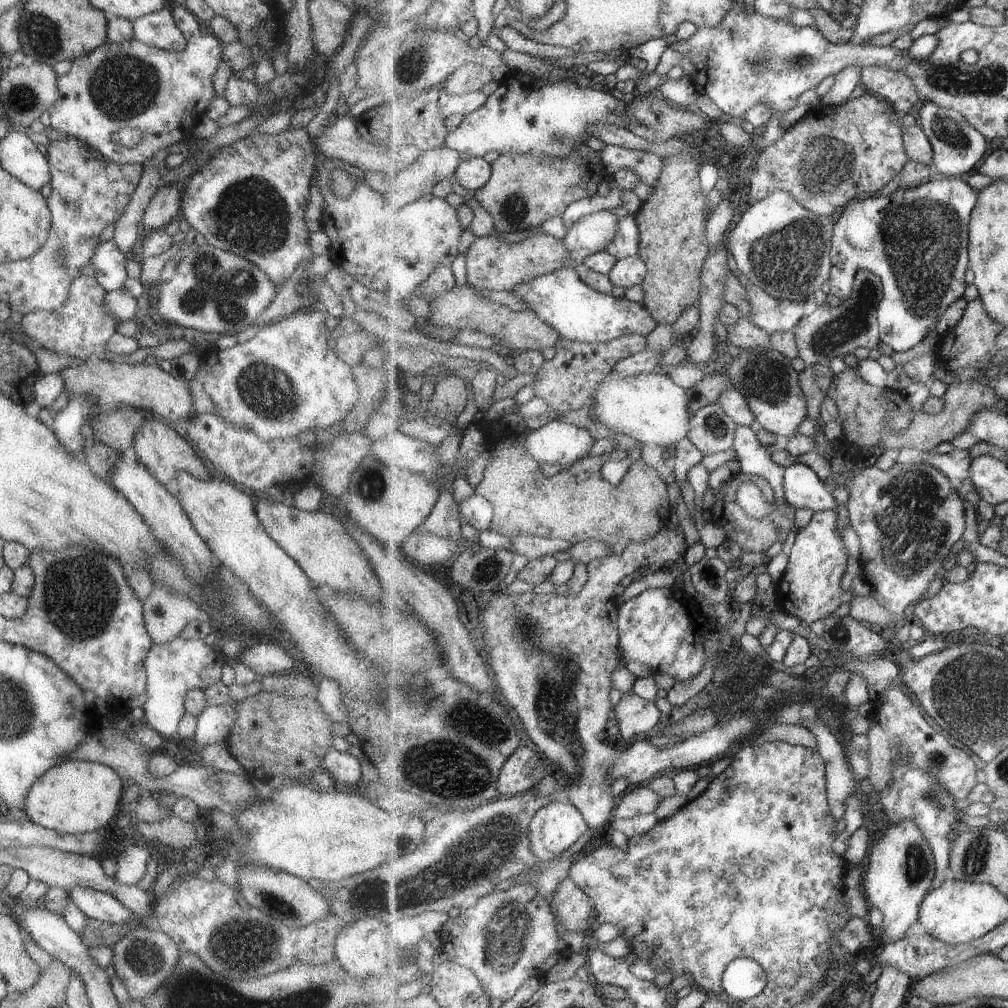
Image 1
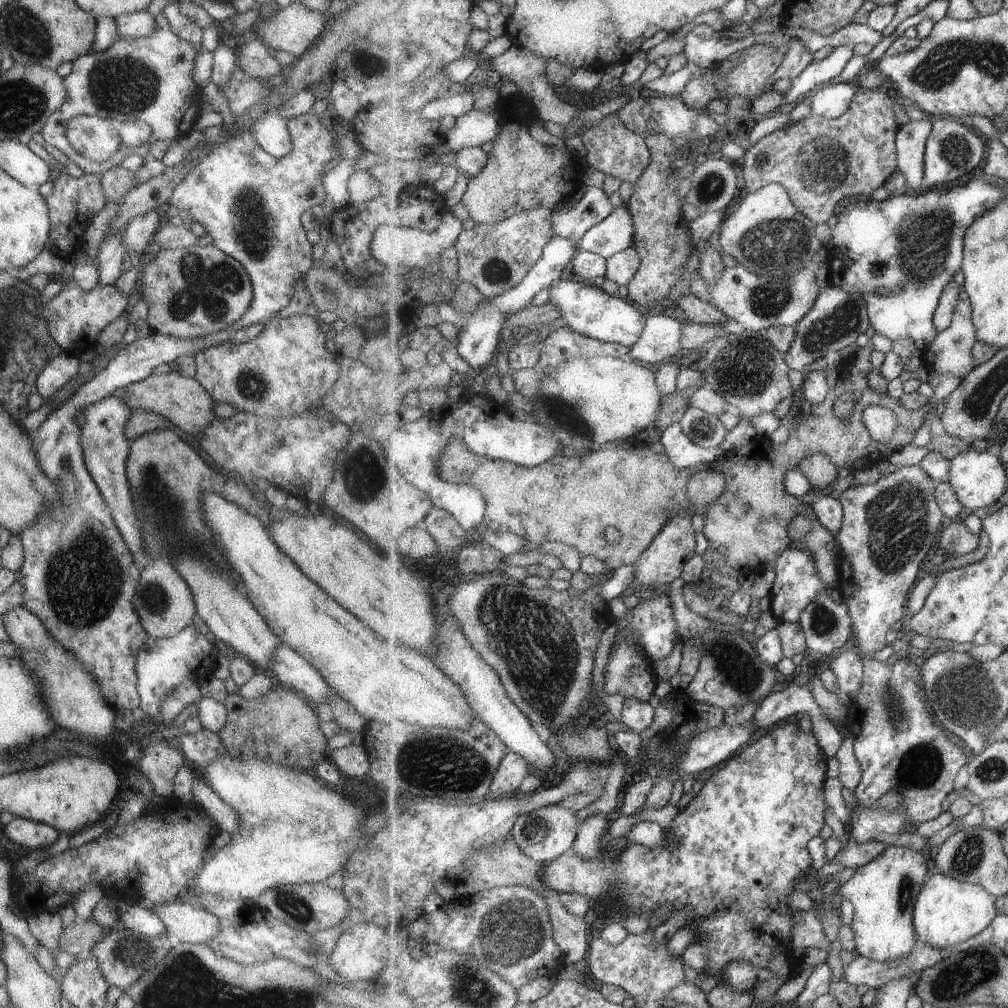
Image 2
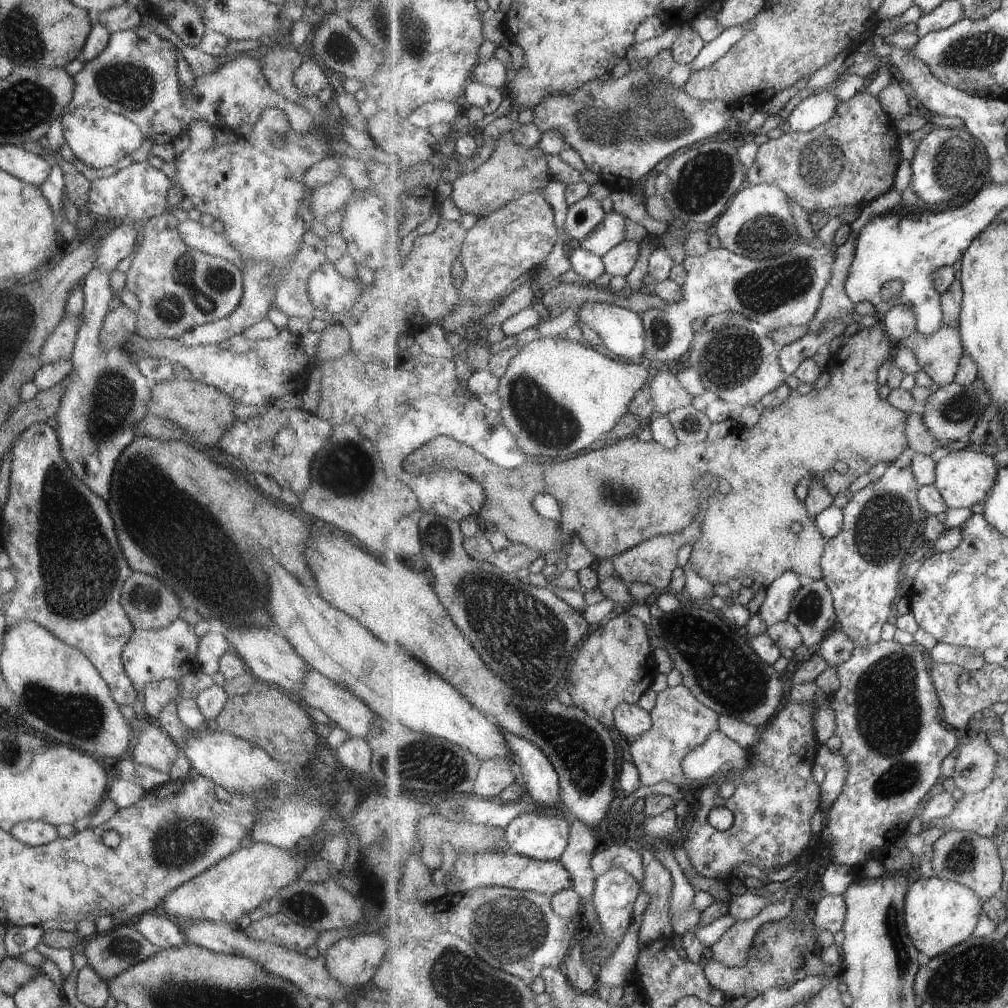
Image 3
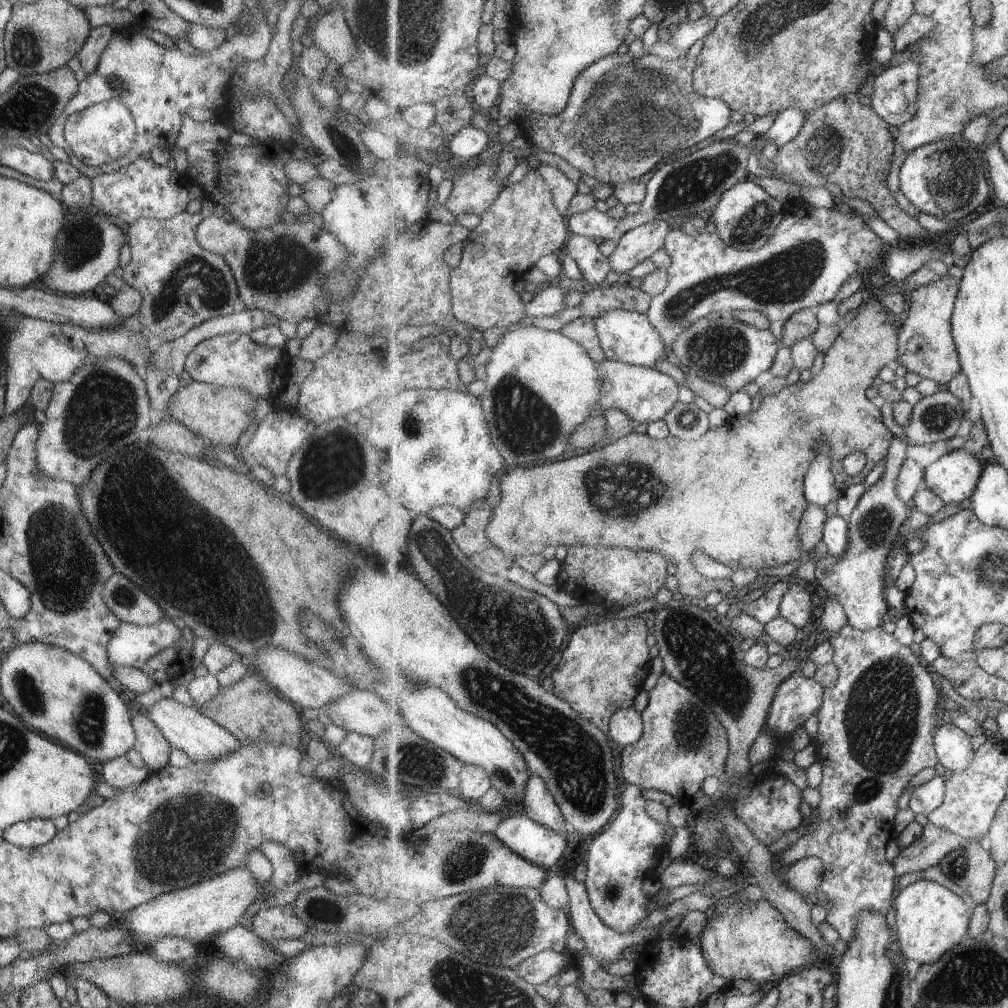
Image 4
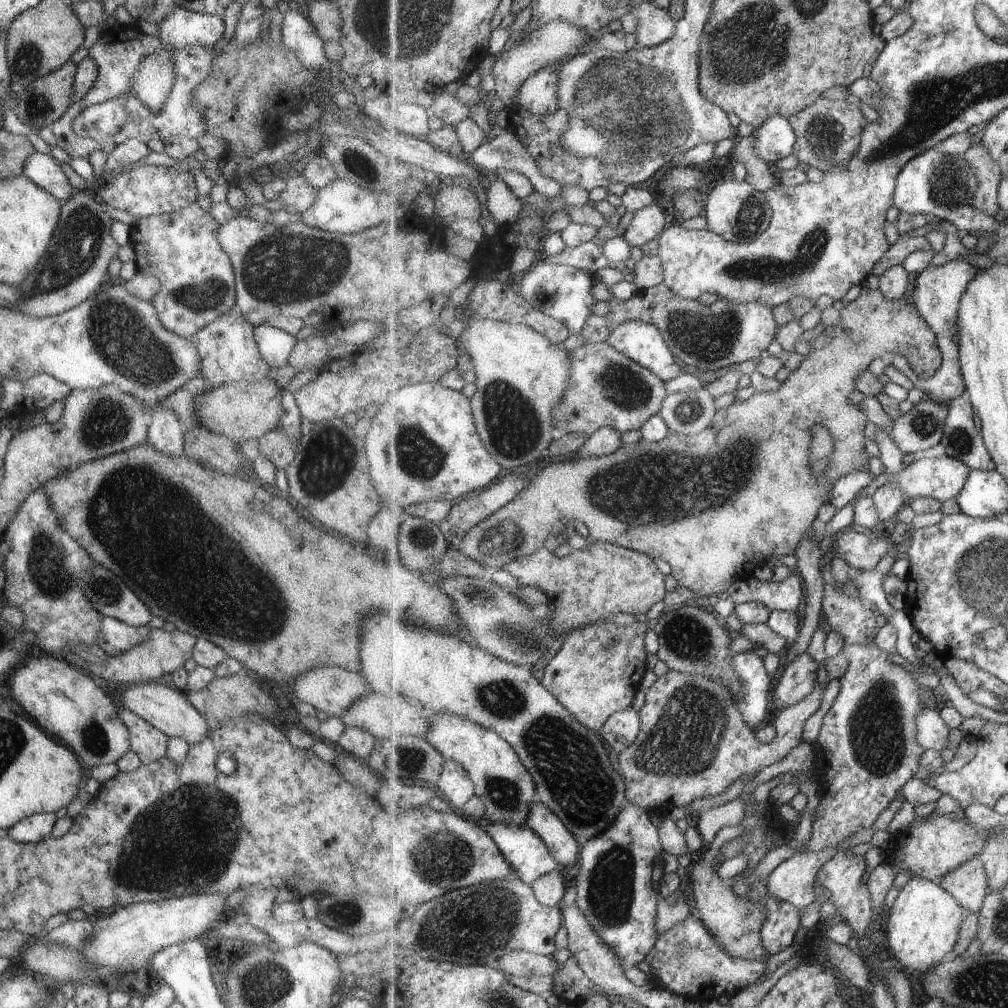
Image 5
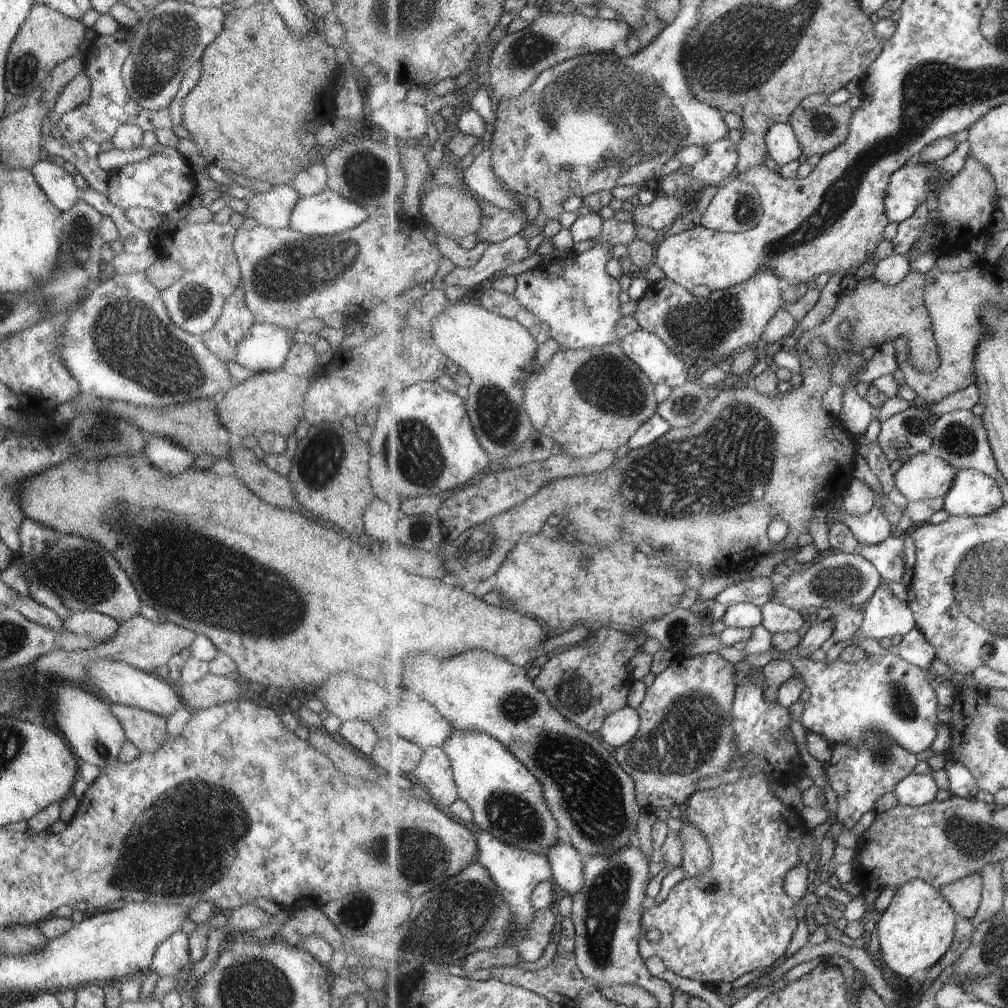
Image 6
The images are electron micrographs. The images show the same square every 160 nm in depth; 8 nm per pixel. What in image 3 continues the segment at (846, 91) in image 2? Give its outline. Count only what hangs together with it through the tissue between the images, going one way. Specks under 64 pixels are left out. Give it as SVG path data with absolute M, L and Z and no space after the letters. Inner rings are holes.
M821 88L817 94L807 97L792 110L783 128L787 132L805 132L814 130L823 124L827 124L827 122L835 116L839 102L839 98L837 98L833 92Z

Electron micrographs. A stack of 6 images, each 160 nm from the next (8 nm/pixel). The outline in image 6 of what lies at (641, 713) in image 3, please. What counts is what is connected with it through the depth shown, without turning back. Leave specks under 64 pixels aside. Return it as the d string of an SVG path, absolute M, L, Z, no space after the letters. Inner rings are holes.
M627 705L620 711L608 716L601 727L600 736L608 745L618 749L633 740L641 727L642 718L639 711Z

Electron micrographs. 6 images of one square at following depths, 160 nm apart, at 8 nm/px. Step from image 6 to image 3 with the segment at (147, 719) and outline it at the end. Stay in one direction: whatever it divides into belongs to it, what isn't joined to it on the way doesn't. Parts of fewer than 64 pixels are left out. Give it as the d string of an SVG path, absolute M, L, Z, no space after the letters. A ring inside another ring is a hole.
M148 720L137 734L137 742L130 756L136 764L159 772L166 778L178 752L179 748L168 735L153 720Z

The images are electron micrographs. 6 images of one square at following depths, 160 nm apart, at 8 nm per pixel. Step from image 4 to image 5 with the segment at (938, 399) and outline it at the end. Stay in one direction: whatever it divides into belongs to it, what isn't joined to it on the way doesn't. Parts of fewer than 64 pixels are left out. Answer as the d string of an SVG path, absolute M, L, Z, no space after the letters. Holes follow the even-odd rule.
M924 397L908 413L895 419L891 436L904 454L919 456L923 450L942 442L949 412L948 403Z

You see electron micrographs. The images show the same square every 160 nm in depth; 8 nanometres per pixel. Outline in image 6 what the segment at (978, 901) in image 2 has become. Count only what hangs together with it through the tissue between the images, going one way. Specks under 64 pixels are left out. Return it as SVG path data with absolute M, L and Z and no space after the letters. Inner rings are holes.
M923 879L905 883L896 889L895 896L874 929L880 938L882 962L887 964L895 974L901 974L904 979L915 977L917 972L927 972L948 954L956 937L958 921L959 914L935 885Z

